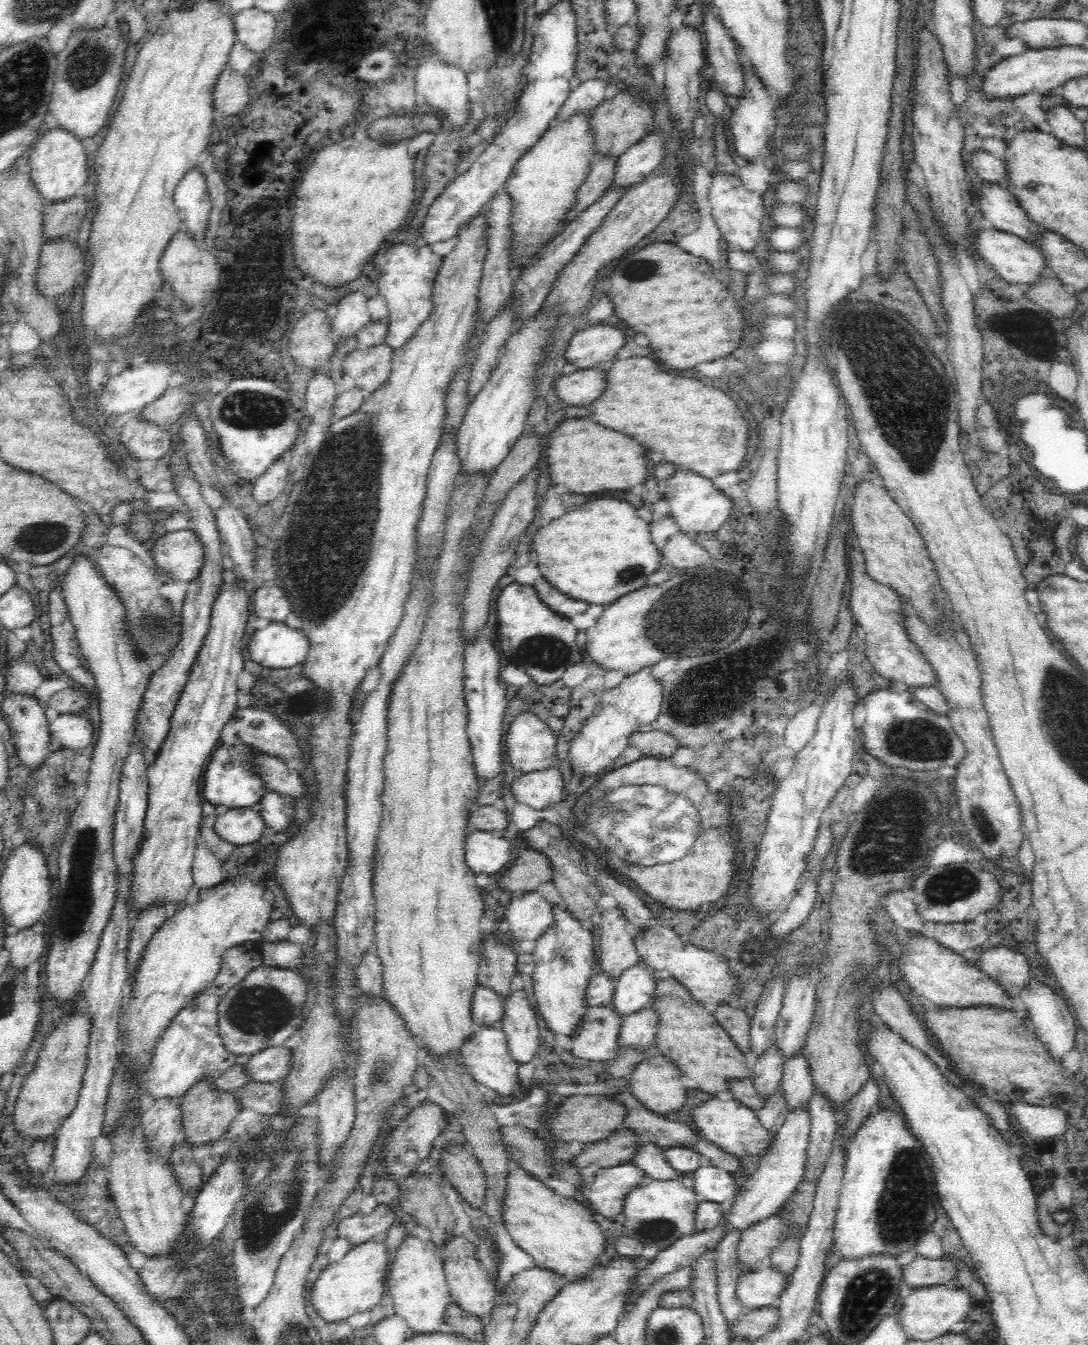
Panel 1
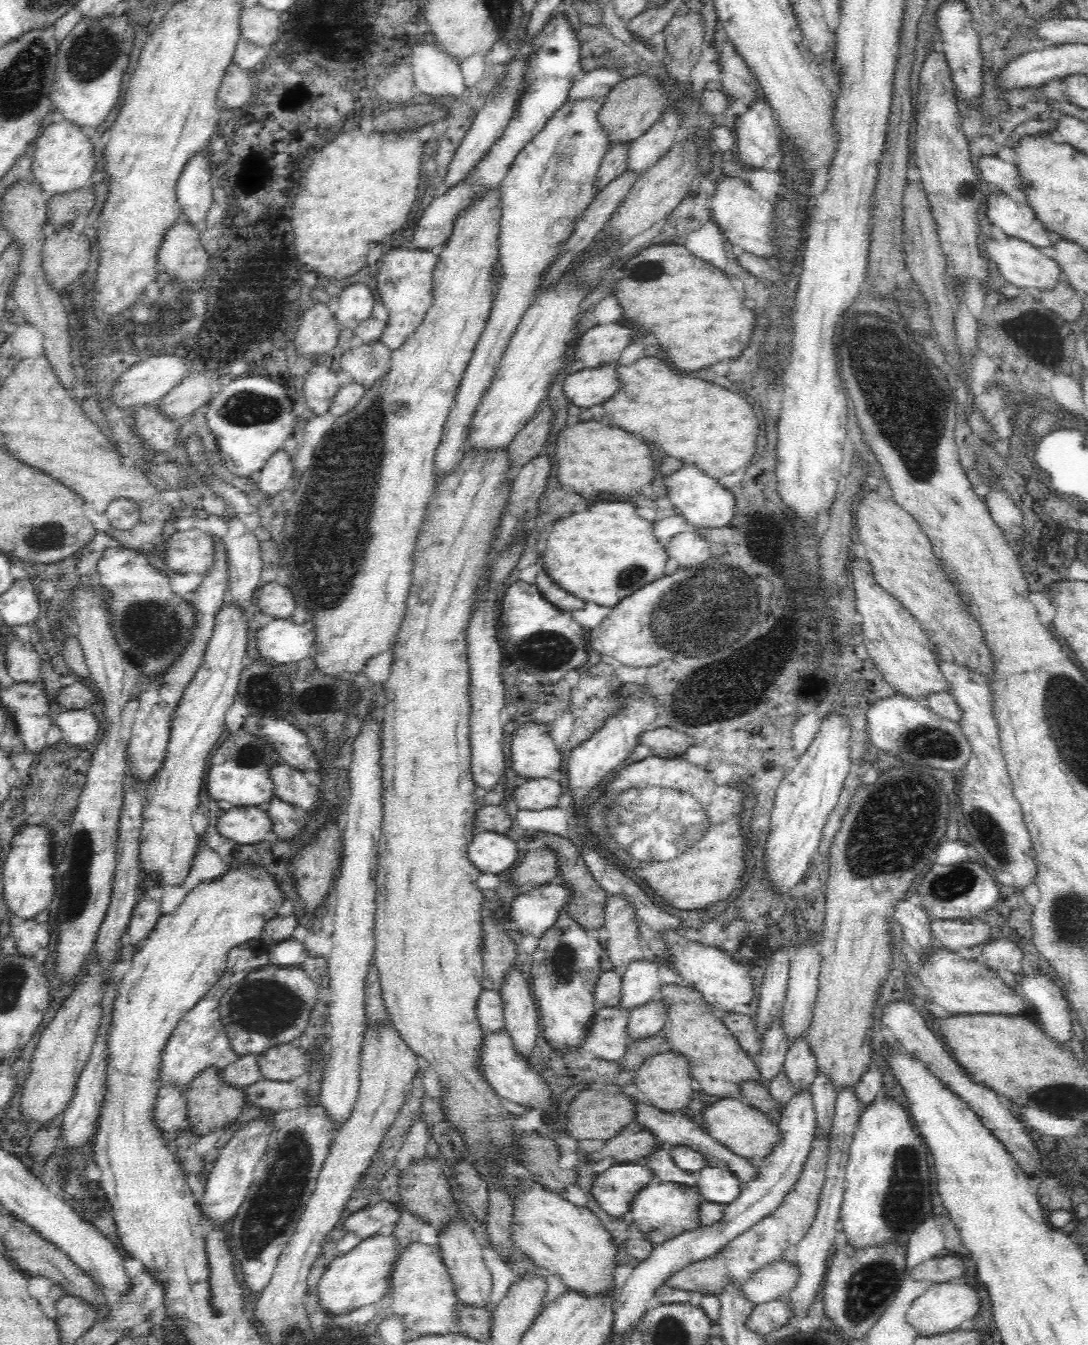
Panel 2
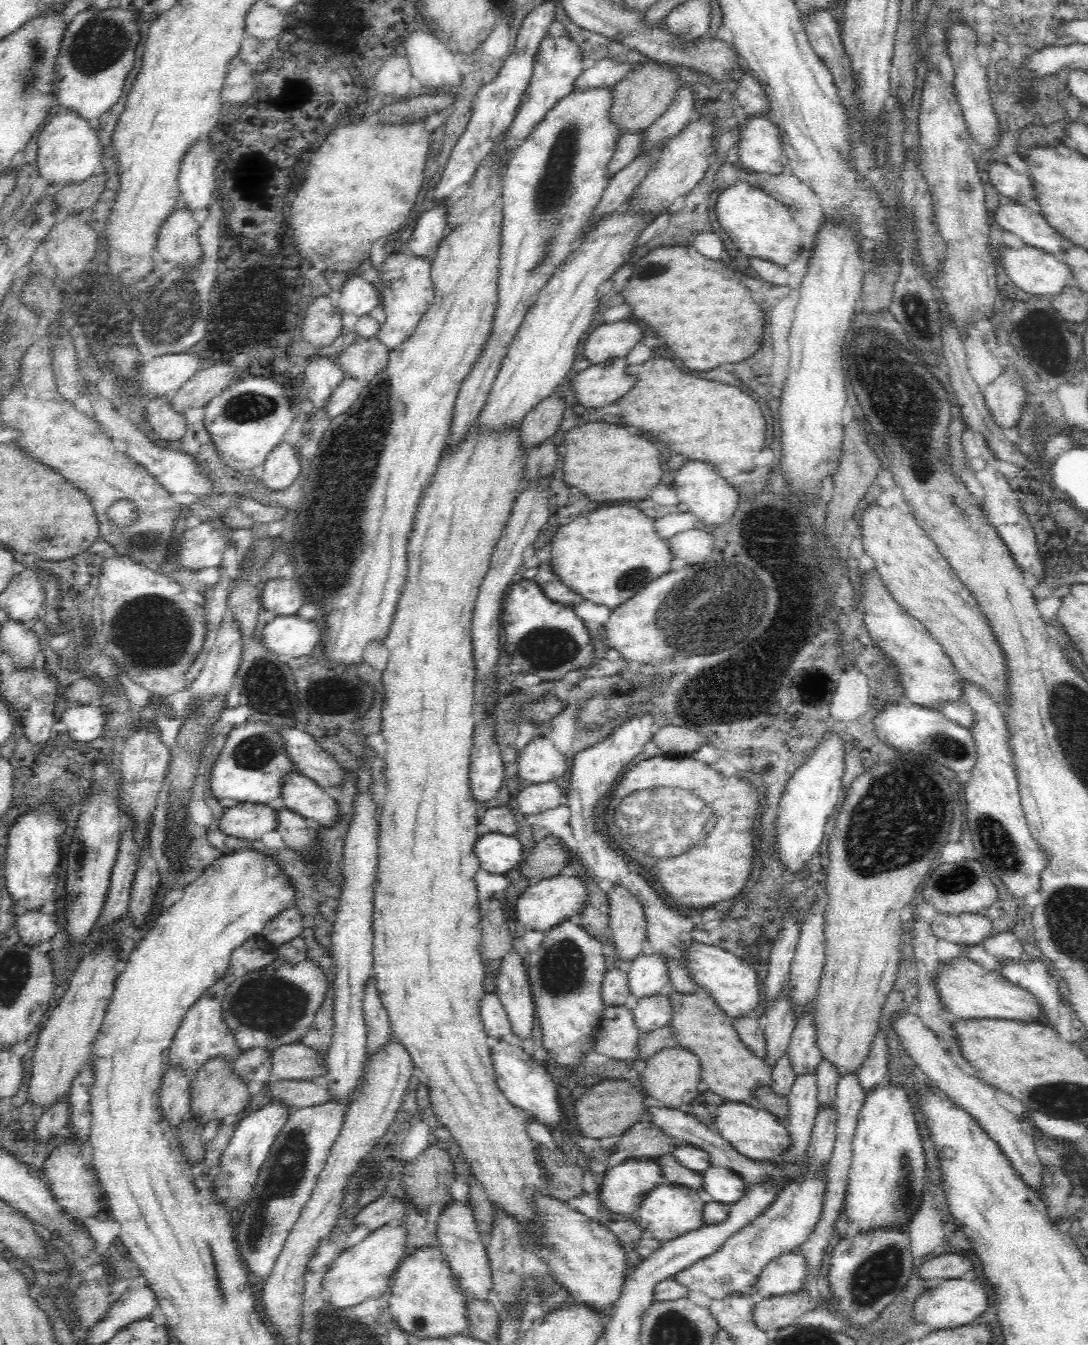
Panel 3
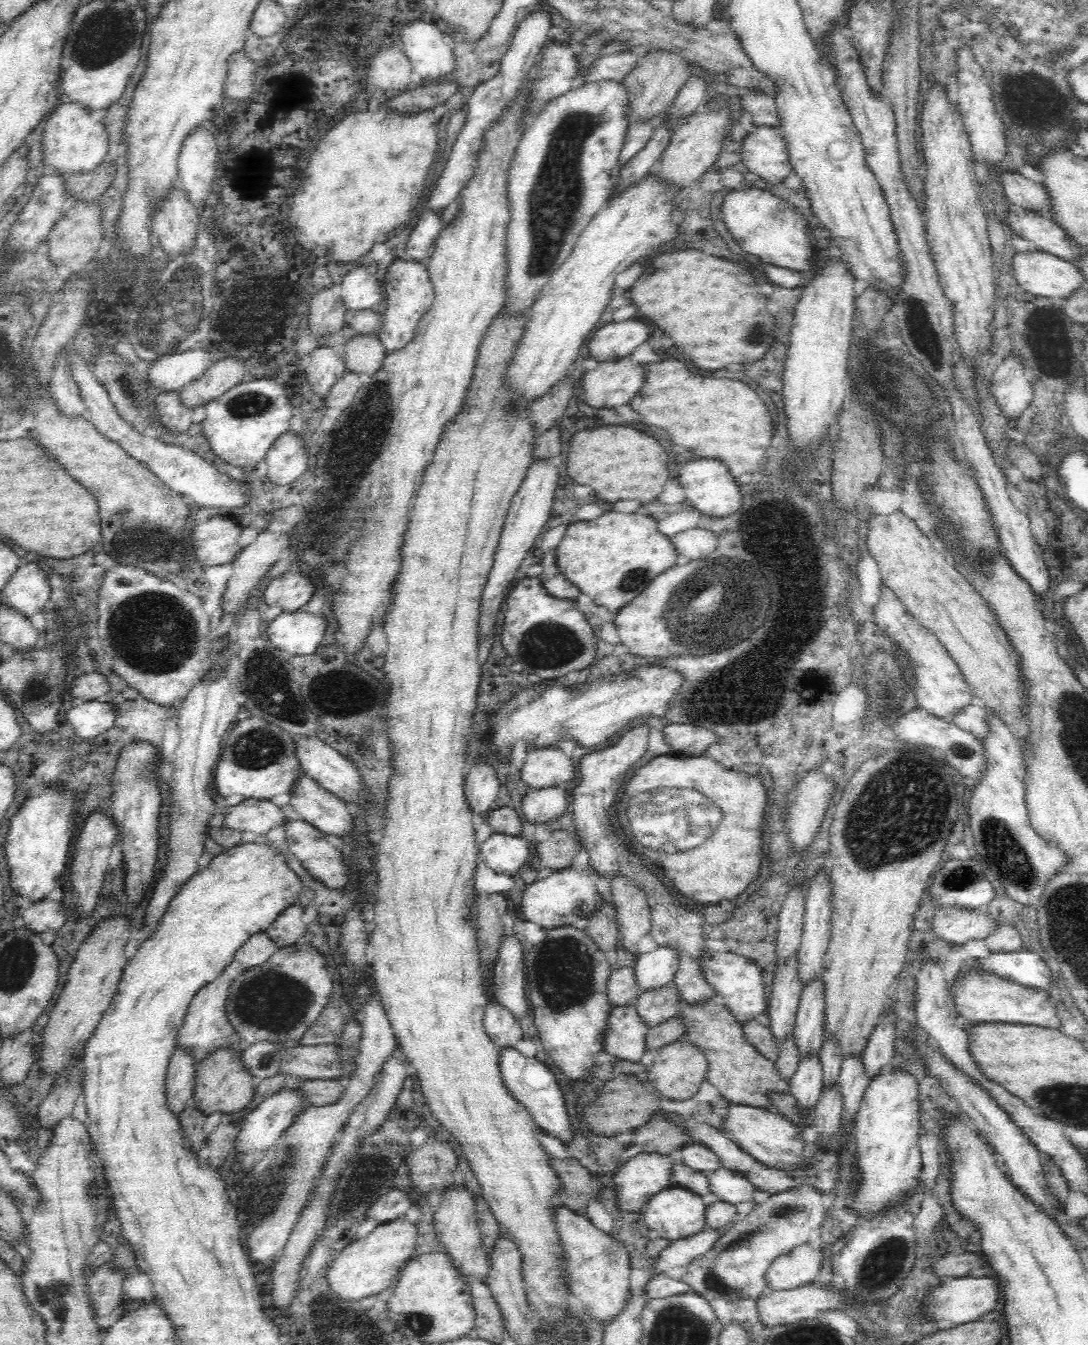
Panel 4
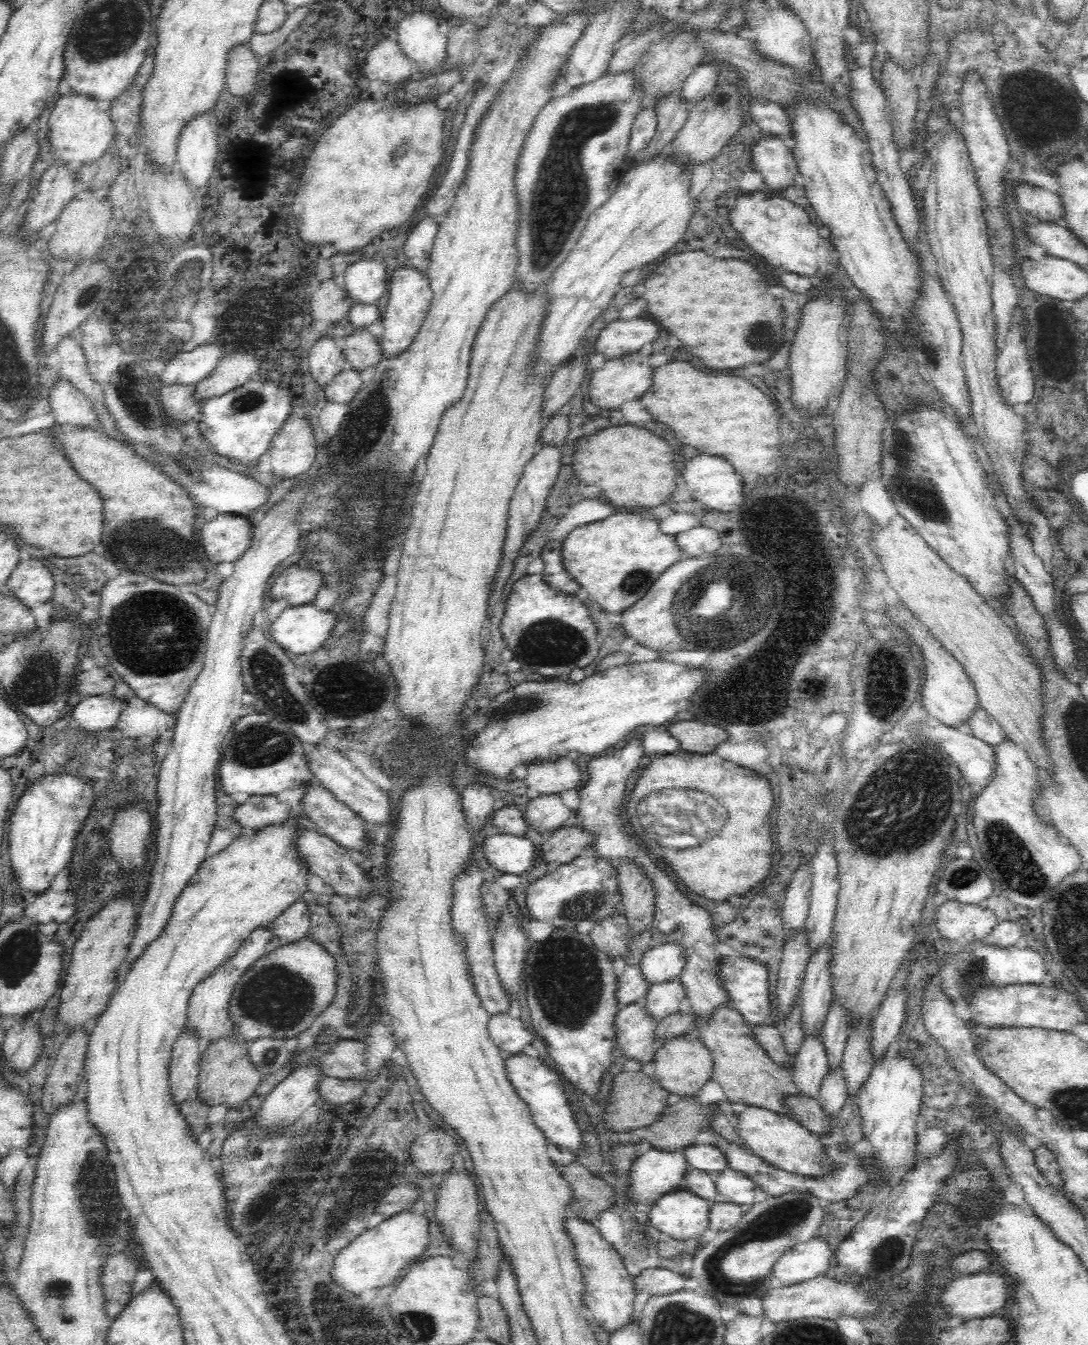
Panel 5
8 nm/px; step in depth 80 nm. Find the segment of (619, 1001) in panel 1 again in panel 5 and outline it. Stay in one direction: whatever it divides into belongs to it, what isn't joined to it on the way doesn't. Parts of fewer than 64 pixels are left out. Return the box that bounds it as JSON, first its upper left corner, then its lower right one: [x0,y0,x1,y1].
[640,943,684,986]

